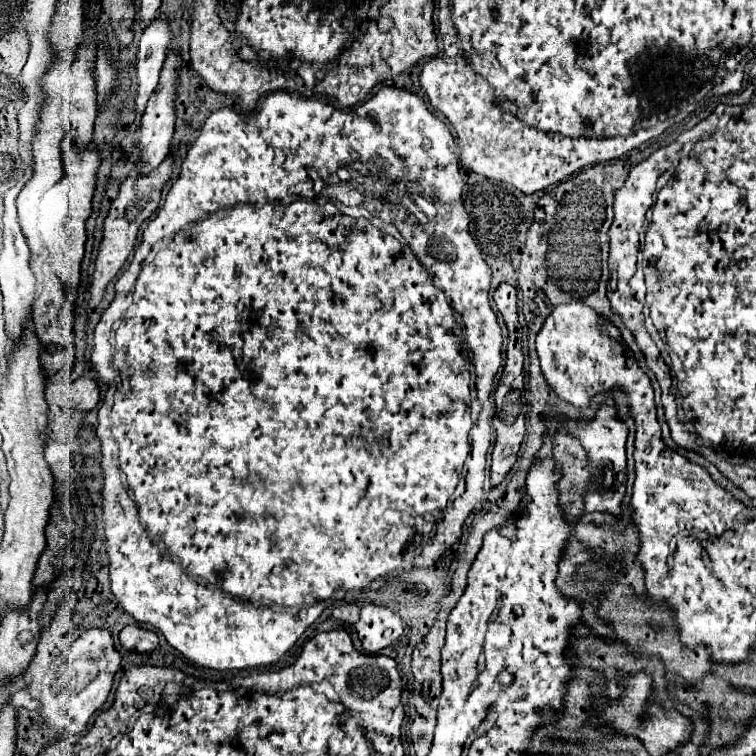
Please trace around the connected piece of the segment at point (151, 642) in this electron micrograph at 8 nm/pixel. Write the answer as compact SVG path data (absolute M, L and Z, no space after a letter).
M128 625L120 633L120 643L126 649L140 649L140 651L156 649L158 647L158 635L152 631L146 631L138 625Z

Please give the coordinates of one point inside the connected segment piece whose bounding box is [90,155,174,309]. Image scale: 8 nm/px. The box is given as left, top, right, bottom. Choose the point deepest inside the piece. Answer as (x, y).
(139, 197)

